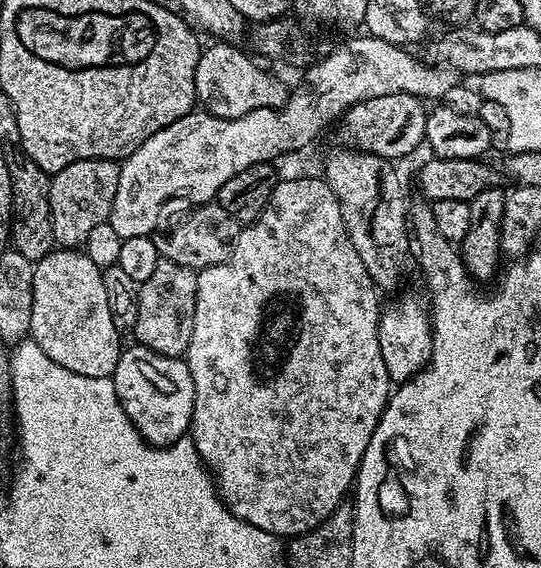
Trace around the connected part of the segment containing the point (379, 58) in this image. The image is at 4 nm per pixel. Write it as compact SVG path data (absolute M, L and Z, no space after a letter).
M369 35L354 37L343 45L338 45L330 54L319 56L314 64L305 70L306 81L310 86L303 93L289 98L286 104L277 109L257 109L248 111L236 119L224 119L205 111L191 111L176 123L156 131L142 144L131 157L125 158L120 165L120 183L116 187L116 199L112 203L109 224L112 231L122 238L130 236L151 236L158 225L158 212L165 210L170 201L183 198L187 202L210 201L217 198L220 187L228 183L240 171L253 165L270 163L288 151L313 146L314 140L322 133L322 127L333 117L341 118L346 110L364 99L376 99L380 95L407 93L427 102L434 103L445 97L452 87L460 83L457 69L445 63L429 65L417 61L409 48L393 45Z

